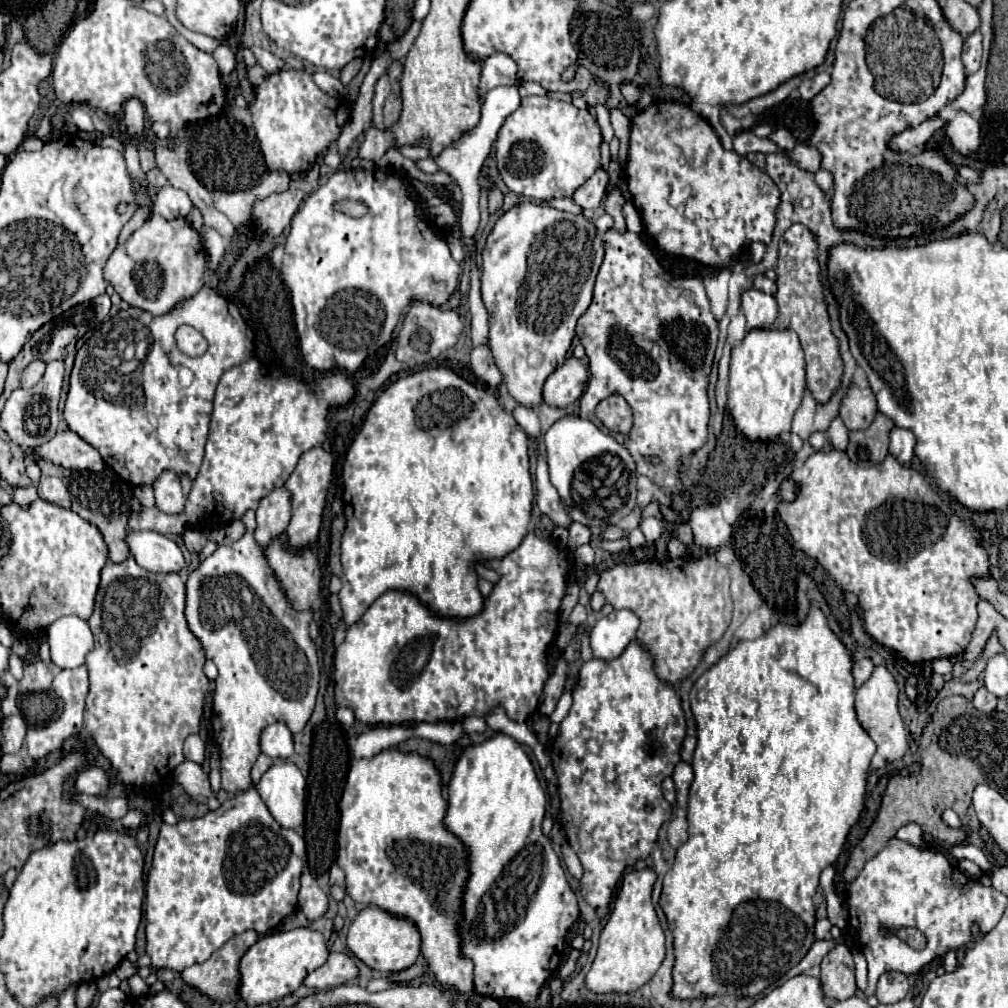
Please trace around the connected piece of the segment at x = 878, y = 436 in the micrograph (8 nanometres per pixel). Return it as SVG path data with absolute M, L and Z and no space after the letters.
M878 413L868 429L850 431L850 443L846 449L848 457L860 467L872 467L882 463L888 455L888 435L892 427L892 419Z

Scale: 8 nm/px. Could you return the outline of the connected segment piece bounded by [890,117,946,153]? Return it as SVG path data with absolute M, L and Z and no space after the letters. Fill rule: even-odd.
M934 117L934 119L928 119L924 121L922 125L914 127L914 129L906 129L904 133L900 133L898 137L892 139L890 147L896 149L896 151L918 151L932 135L934 131L938 131L946 121L942 117Z

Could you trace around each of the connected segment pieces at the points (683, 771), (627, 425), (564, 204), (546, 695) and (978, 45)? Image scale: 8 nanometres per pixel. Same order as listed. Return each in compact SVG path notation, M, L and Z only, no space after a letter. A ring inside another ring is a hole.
M680 761L676 767L674 767L674 785L676 785L676 795L678 795L678 805L680 807L686 807L688 803L688 791L690 791L690 783L694 779L694 773L692 773L692 767L690 763L684 763Z
M618 393L608 395L596 405L596 417L612 433L630 433L632 429L632 409Z
M572 197L548 200L545 203L547 203L551 207L554 207L564 212L570 212L573 214L579 214L582 212L582 209L574 203L574 201L572 200Z
M560 659L552 671L552 675L548 677L546 685L544 685L544 691L542 691L542 697L540 697L540 705L538 705L538 711L542 715L552 715L562 691L564 691L564 681L566 681L566 661Z
M976 31L970 37L966 37L962 49L962 61L968 75L972 75L980 67L980 55L982 55L982 35Z

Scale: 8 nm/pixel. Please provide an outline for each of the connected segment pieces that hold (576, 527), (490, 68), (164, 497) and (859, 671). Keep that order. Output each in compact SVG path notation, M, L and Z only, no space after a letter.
M572 523L570 525L570 541L568 541L568 545L572 549L576 549L576 547L580 547L584 543L590 543L590 541L592 541L592 531L586 525L582 525L582 523Z
M492 53L482 67L480 79L480 97L484 97L496 85L516 85L518 83L518 65L508 53Z
M166 471L158 477L158 481L154 483L154 495L156 495L156 507L168 515L180 515L184 513L184 503L186 497L182 493L180 487L180 479Z
M862 659L854 663L852 675L854 675L854 685L856 685L856 689L870 679L872 671L874 671L874 663L872 663L870 659Z

